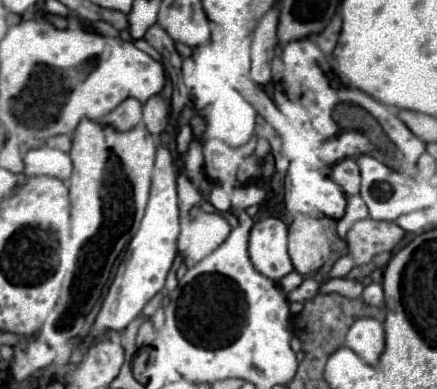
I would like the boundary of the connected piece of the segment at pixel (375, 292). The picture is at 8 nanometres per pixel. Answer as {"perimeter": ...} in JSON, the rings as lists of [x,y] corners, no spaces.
{"perimeter":[[[371,283],[371,285],[365,287],[365,291],[363,291],[363,299],[365,299],[369,305],[381,305],[381,303],[383,303],[383,287],[377,285],[377,283]]]}

